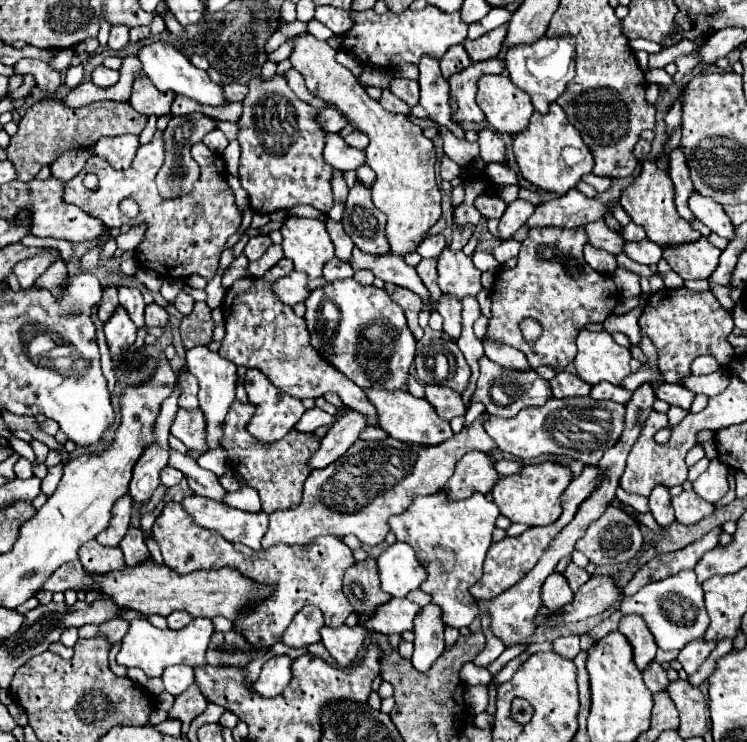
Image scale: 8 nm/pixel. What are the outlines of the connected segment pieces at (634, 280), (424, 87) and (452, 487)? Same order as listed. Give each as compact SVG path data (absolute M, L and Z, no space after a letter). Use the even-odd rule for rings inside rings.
M617 268L613 272L613 280L619 288L619 292L625 296L625 298L633 298L633 296L639 296L641 294L641 288L639 288L639 274L631 272L631 270L625 270L625 268Z
M425 54L425 58L421 58L419 62L419 84L421 84L421 100L419 104L429 112L429 116L437 122L437 124L445 124L449 126L453 134L464 139L464 130L457 124L453 124L449 120L449 82L441 76L439 70L439 60L429 58L429 54Z
M483 452L465 454L457 466L455 474L449 478L445 492L449 500L465 500L475 492L487 494L497 482L497 472L493 468L493 458Z

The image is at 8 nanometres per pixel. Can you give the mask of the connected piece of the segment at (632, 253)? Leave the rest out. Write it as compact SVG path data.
M641 240L641 242L627 242L625 250L623 250L631 260L639 262L639 264L647 264L653 266L661 260L661 246L657 246L651 240Z

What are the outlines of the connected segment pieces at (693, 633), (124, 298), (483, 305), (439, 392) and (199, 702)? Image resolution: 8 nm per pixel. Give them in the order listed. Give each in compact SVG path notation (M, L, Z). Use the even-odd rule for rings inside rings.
M679 570L677 574L657 580L641 588L635 596L625 596L619 610L623 614L639 614L645 618L655 642L663 650L681 650L687 642L703 638L709 618L703 604L703 588L697 582L695 570Z
M119 288L119 302L121 306L129 312L133 324L137 328L147 328L145 326L145 320L143 320L143 308L145 308L145 302L143 302L143 296L141 296L141 290L137 288Z
M482 288L476 297L478 299L482 315L486 316L489 319L491 317L491 294L490 294L490 291L485 288Z
M425 386L425 400L429 404L433 404L437 414L445 420L451 420L455 416L465 414L461 394L455 392L455 390L449 390L445 386Z
M197 684L189 686L183 694L175 698L173 708L169 710L169 720L181 720L183 724L189 724L195 716L199 716L207 708L207 700L199 692Z

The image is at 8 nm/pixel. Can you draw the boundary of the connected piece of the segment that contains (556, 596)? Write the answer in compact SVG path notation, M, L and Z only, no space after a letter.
M555 572L545 580L541 598L543 598L543 606L557 614L563 610L565 604L569 604L573 600L573 592L569 588L569 582L565 582L565 576Z

